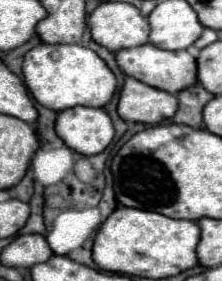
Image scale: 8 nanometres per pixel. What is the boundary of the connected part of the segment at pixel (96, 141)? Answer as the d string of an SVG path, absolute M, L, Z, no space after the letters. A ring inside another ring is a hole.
M74 106L58 112L56 134L78 154L100 154L114 138L110 116L102 108Z

